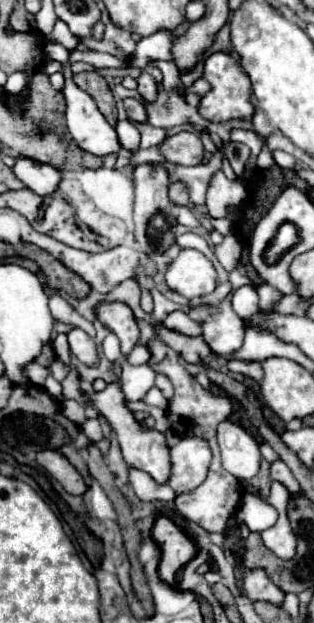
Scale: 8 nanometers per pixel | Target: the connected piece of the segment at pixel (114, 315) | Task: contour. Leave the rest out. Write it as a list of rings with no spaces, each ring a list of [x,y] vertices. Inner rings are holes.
[[[101,303],[97,307],[97,317],[103,325],[107,325],[119,337],[123,355],[129,355],[139,337],[133,311],[123,303]]]

